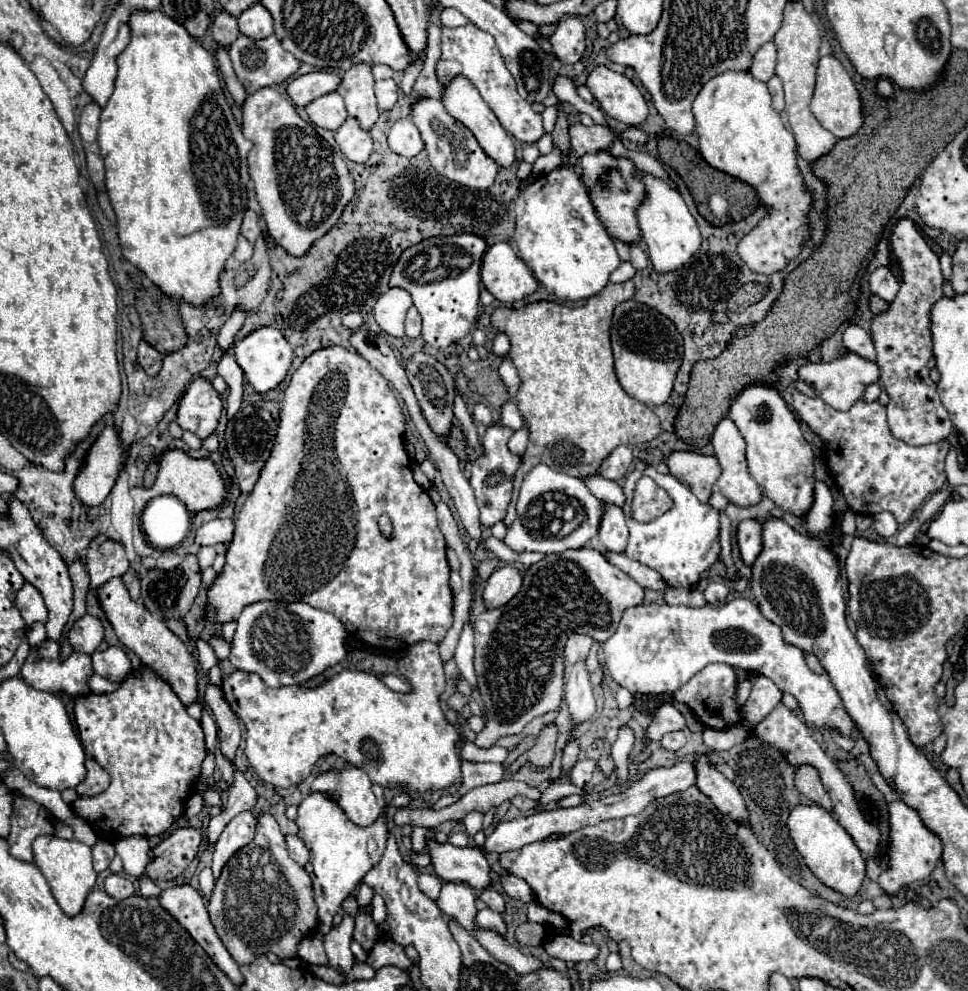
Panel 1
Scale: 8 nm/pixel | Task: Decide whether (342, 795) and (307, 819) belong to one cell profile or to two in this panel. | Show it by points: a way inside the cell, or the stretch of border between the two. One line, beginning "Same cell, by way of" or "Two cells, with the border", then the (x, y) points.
Two cells, with the border (312, 792), (324, 793), (359, 827), (372, 825), (384, 813)

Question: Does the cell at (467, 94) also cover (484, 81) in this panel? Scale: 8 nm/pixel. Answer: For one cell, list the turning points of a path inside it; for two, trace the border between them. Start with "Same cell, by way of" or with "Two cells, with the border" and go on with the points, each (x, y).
Two cells, with the border (444, 87), (448, 87), (455, 77), (465, 77), (477, 88), (483, 101), (489, 105), (491, 111), (495, 113), (495, 117), (499, 120)

